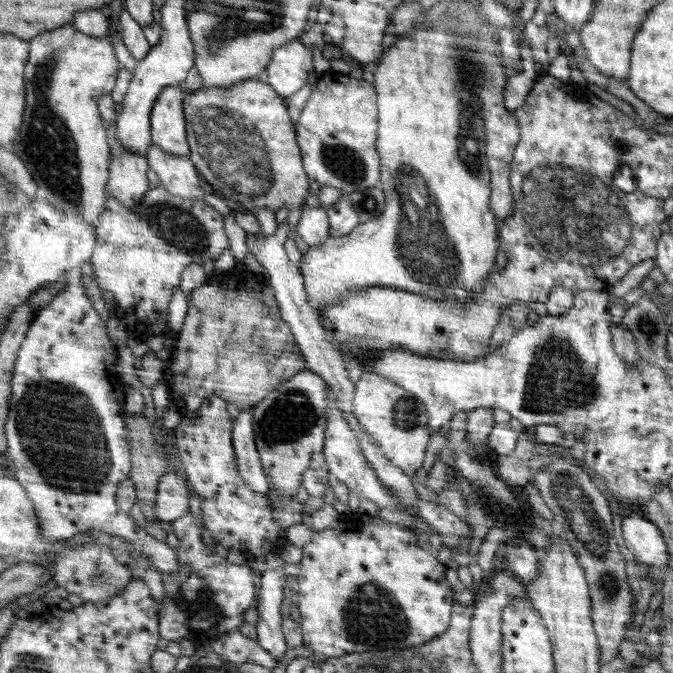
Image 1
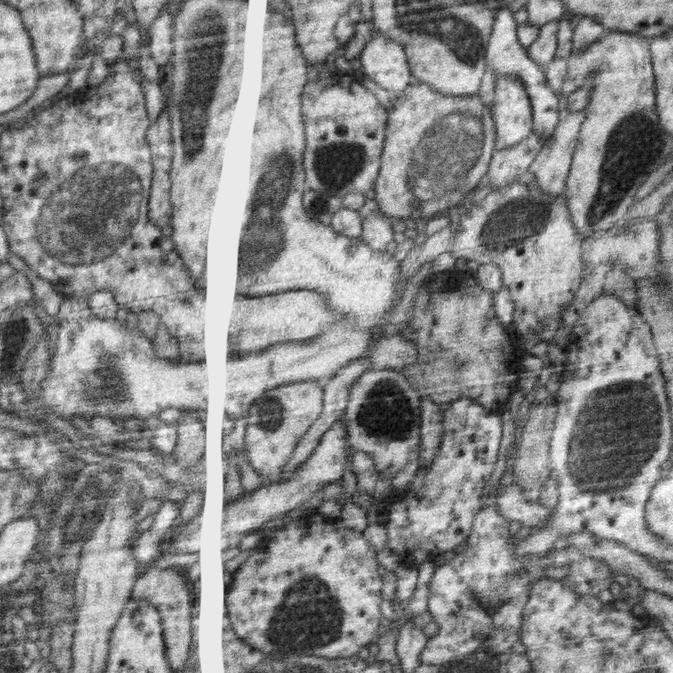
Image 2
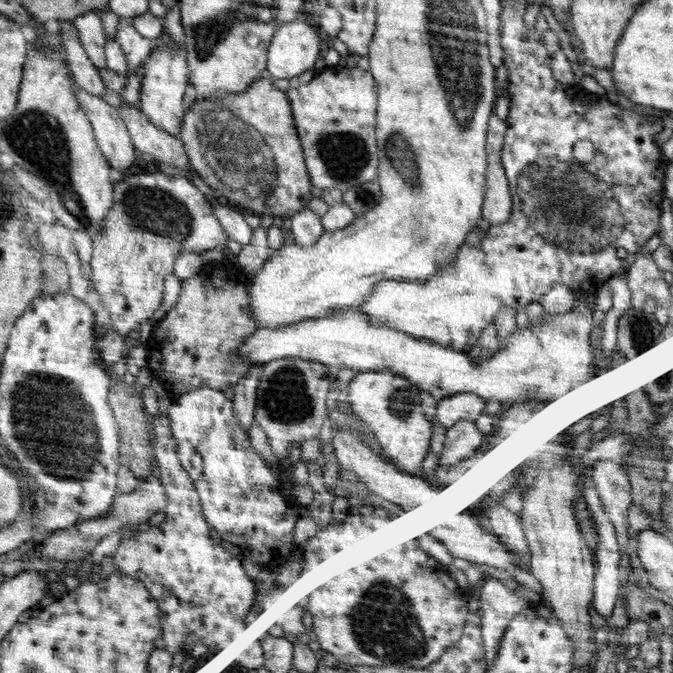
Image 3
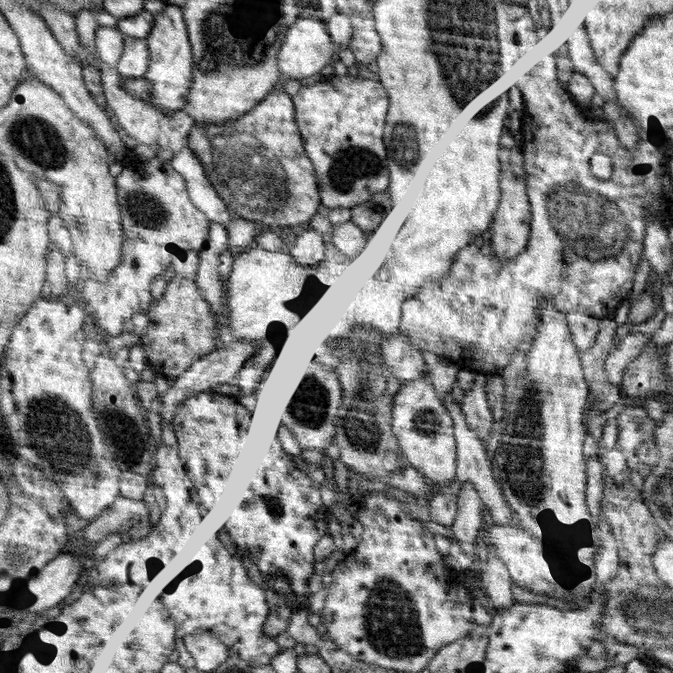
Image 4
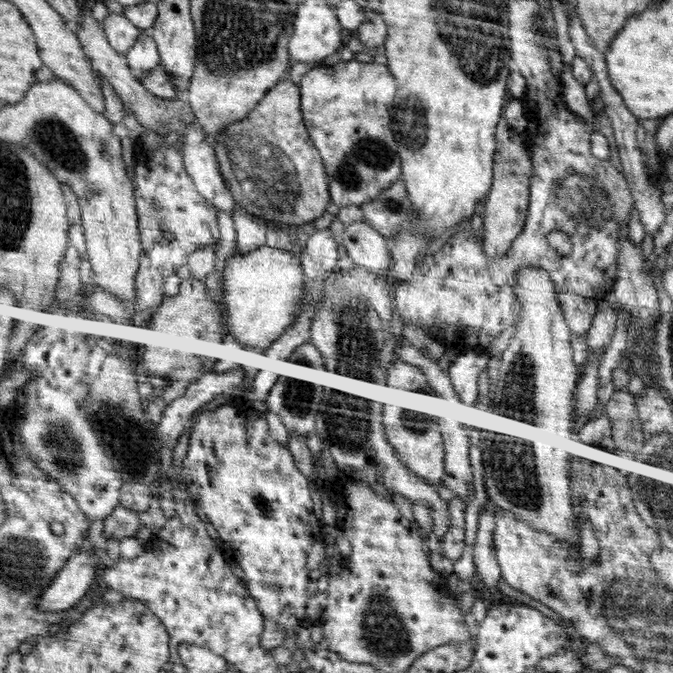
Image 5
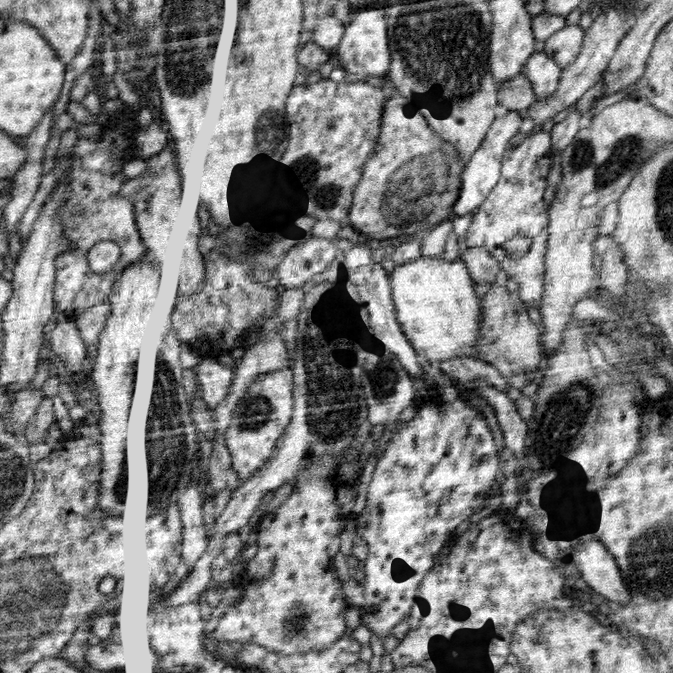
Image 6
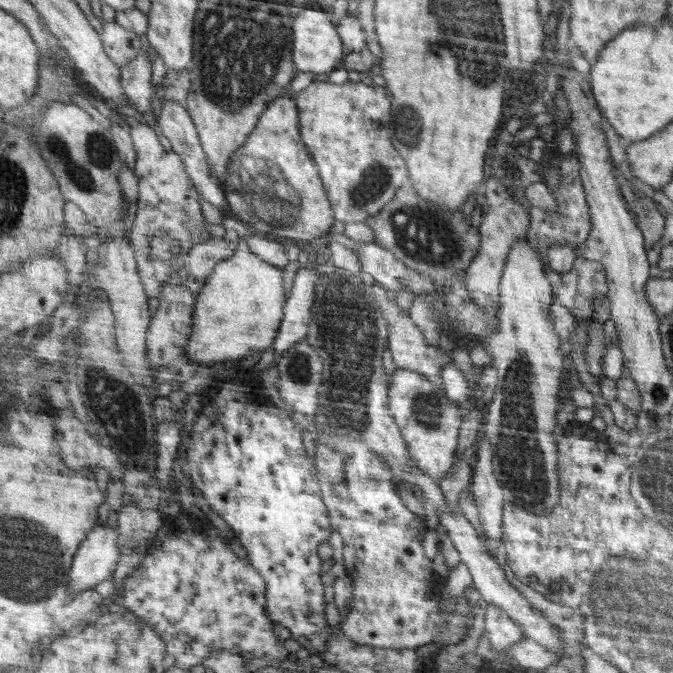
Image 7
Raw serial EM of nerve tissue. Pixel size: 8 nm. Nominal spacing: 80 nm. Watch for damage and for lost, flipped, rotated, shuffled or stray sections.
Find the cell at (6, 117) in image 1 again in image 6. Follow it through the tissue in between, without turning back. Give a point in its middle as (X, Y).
(672, 77)

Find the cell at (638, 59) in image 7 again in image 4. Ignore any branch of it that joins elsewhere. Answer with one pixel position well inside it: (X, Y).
(671, 78)

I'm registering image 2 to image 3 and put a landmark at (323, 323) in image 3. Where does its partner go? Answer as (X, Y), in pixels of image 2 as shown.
(353, 334)

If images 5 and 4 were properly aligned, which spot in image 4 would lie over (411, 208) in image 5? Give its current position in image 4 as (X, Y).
(414, 222)

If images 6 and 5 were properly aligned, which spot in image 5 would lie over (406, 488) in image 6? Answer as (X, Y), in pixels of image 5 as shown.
(275, 496)

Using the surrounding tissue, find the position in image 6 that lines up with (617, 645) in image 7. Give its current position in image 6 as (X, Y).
(43, 643)

